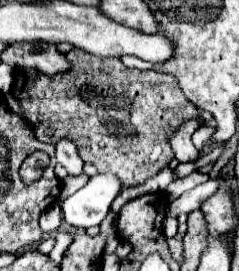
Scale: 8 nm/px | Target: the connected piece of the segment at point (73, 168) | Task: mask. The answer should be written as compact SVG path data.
M62 138L54 144L56 148L56 160L68 170L68 174L78 176L82 174L82 158L78 154L78 148L74 146L74 142L70 142L70 138Z

